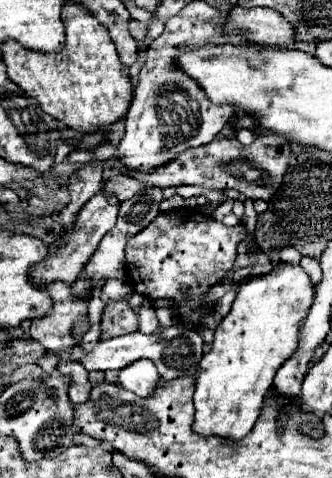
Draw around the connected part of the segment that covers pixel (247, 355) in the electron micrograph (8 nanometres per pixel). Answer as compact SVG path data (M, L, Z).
M281 264L273 268L267 276L257 276L253 280L245 280L237 290L237 300L233 302L231 312L223 318L223 322L215 330L215 340L211 350L199 362L199 374L195 378L195 420L193 432L199 436L219 436L225 440L241 440L245 438L259 418L263 408L263 400L271 388L273 376L279 370L279 364L295 352L295 344L299 340L299 320L307 316L307 308L311 308L313 300L313 284L301 266Z

